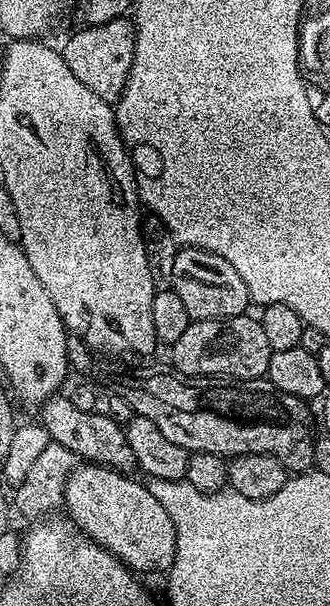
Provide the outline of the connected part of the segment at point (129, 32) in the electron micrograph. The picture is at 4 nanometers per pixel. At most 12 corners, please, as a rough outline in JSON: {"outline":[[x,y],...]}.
{"outline":[[135,23],[84,25],[61,53],[73,76],[116,103],[135,59]]}

